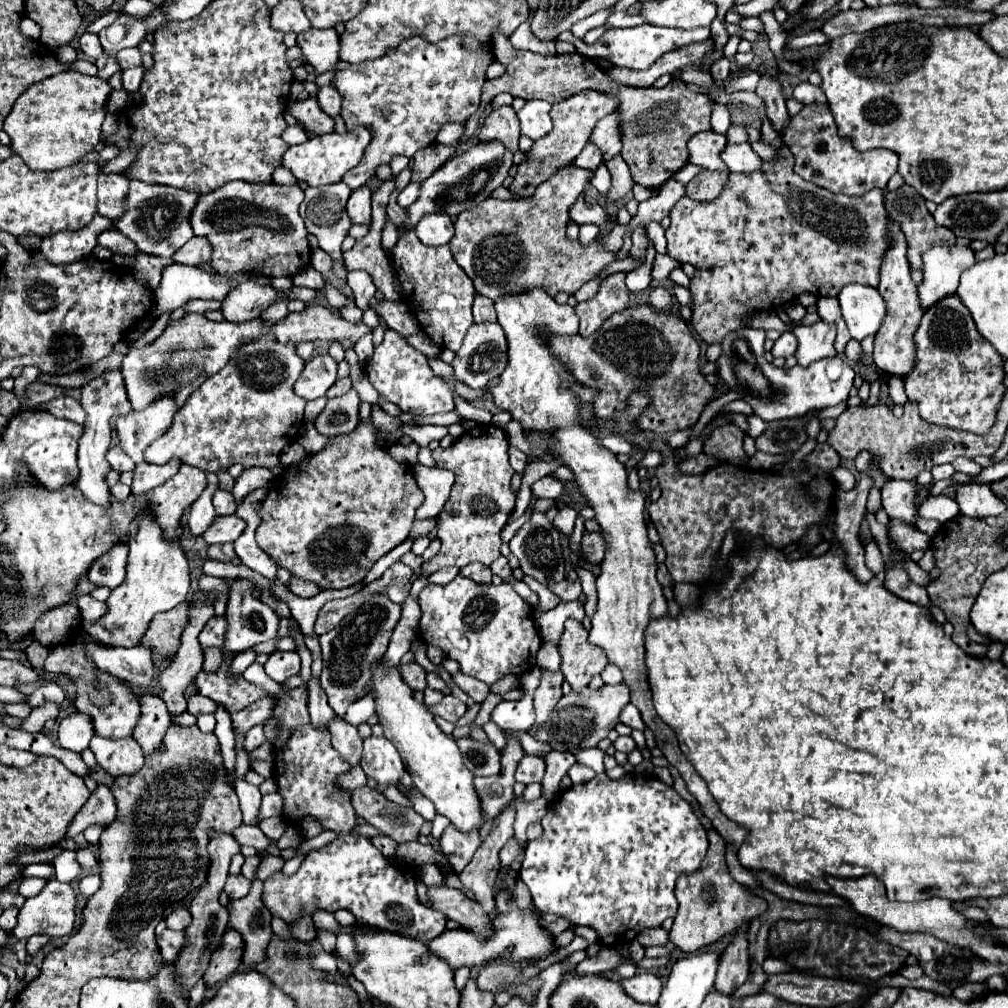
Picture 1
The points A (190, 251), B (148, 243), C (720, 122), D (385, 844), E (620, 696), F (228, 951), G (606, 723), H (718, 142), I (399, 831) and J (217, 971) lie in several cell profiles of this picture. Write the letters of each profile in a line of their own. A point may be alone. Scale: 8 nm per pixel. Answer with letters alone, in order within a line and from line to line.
A
B
C
D
E G
F J
H
I

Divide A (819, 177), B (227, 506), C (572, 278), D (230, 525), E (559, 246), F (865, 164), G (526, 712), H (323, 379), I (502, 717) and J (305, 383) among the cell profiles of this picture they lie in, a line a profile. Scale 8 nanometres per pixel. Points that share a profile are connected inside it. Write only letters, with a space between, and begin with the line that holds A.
A F
B
C E
D
G I
H J

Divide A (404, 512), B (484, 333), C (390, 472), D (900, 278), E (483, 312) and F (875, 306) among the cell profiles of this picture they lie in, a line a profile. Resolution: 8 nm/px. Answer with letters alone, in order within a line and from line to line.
A C
B
D
E
F

